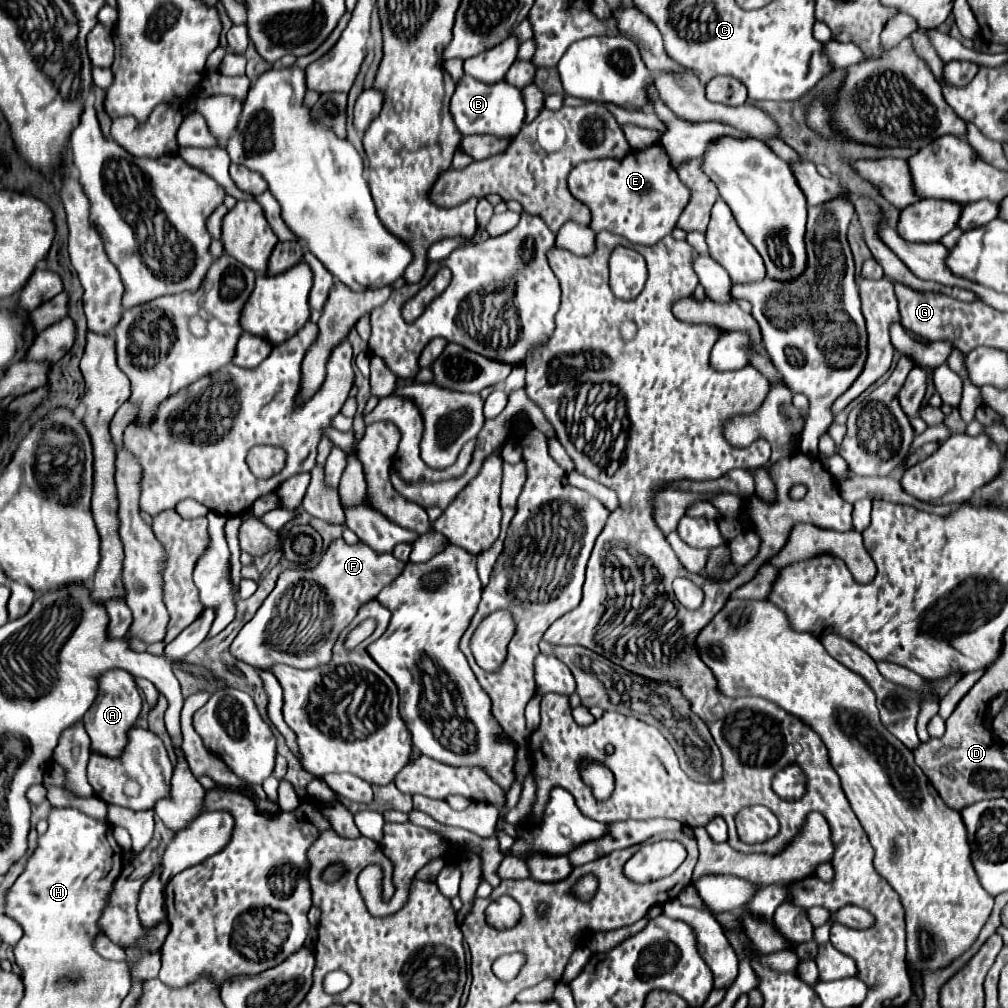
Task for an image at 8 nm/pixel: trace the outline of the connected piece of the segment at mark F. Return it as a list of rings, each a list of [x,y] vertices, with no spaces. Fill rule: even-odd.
[[[344,538],[334,540],[314,568],[284,570],[280,574],[276,588],[258,608],[256,616],[234,638],[230,654],[256,670],[270,670],[274,664],[288,664],[300,670],[328,664],[334,642],[354,620],[360,606],[374,600],[404,566],[392,554],[378,554],[364,542],[348,546]],[[322,590],[330,602],[332,628],[322,628]]]

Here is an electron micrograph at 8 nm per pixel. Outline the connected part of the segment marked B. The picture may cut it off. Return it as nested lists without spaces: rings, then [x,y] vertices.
[[[468,74],[460,80],[456,86],[456,92],[452,96],[450,104],[454,122],[462,136],[472,136],[472,134],[504,134],[504,136],[516,136],[524,124],[526,116],[526,106],[522,98],[522,90],[500,80],[494,84],[480,82]]]

